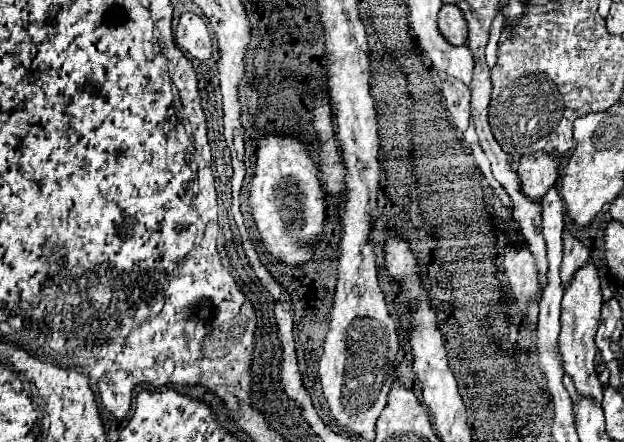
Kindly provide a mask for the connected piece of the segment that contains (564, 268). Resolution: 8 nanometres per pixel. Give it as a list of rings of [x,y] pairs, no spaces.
[[[571,231],[563,233],[563,245],[565,245],[565,255],[563,255],[563,265],[561,265],[561,281],[567,285],[573,277],[573,273],[589,259],[589,247],[583,245],[581,239],[573,237]]]

